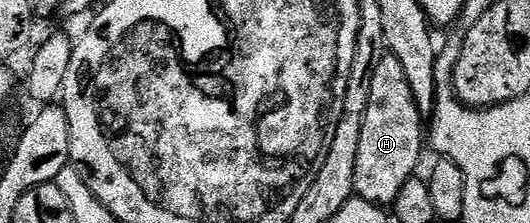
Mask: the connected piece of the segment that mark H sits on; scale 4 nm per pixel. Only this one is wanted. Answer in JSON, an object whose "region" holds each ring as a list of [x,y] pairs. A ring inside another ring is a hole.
{"region":[[[387,55],[380,59],[372,75],[372,95],[368,95],[366,114],[362,116],[360,147],[356,151],[354,192],[368,203],[393,206],[400,187],[419,172],[418,160],[424,145],[424,118],[412,99],[412,87],[400,67],[400,59]]]}

